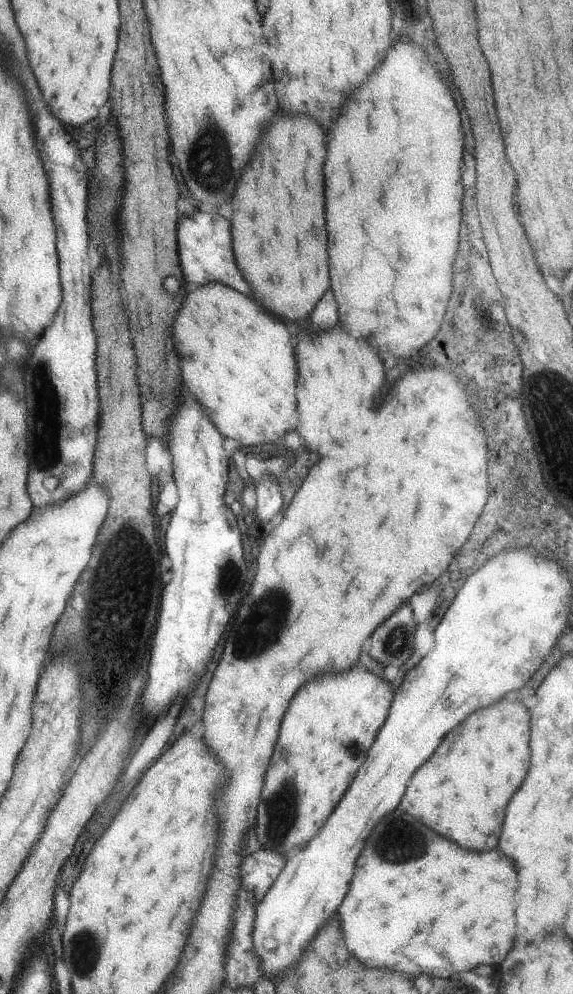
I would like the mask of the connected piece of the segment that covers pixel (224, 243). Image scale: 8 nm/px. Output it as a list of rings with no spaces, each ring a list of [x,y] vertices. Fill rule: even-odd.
[[[197,208],[191,215],[182,215],[176,224],[176,245],[182,276],[188,287],[199,287],[218,282],[235,288],[237,292],[251,296],[251,288],[239,274],[233,262],[232,240],[229,236],[229,222],[219,214],[200,212]]]

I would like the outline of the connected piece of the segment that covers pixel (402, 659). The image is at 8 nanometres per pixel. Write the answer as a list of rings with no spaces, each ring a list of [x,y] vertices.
[[[403,604],[387,620],[383,620],[371,634],[369,656],[383,667],[410,663],[416,622],[411,606]]]

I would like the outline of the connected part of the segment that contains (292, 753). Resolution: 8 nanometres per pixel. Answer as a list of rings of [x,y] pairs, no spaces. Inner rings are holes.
[[[345,670],[345,672],[339,672],[339,674],[321,674],[309,682],[305,682],[297,694],[295,694],[295,700],[289,702],[289,708],[287,712],[283,714],[281,718],[281,728],[279,728],[279,736],[277,736],[277,742],[273,746],[273,752],[271,758],[269,758],[269,766],[264,774],[263,790],[261,790],[261,802],[259,806],[256,806],[255,824],[257,824],[257,838],[261,846],[268,851],[275,852],[280,851],[283,856],[285,854],[291,854],[295,852],[299,847],[304,845],[313,835],[323,826],[325,819],[329,816],[329,813],[334,809],[337,802],[343,796],[343,793],[347,790],[349,783],[353,780],[355,771],[361,766],[361,763],[365,760],[367,749],[371,746],[376,732],[385,720],[392,696],[391,686],[384,678],[380,678],[373,672],[367,672],[367,670]]]

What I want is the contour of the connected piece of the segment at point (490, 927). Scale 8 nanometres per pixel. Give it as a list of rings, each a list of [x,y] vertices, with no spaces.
[[[395,808],[389,814],[383,816],[383,820],[377,822],[377,826],[373,826],[371,834],[365,839],[363,848],[355,859],[354,873],[349,881],[349,888],[346,890],[345,896],[342,898],[341,904],[336,908],[334,914],[339,921],[343,938],[347,942],[347,950],[365,966],[369,968],[391,968],[397,972],[405,972],[411,976],[419,976],[419,974],[427,974],[427,976],[439,976],[439,978],[447,978],[449,972],[461,972],[461,970],[471,970],[475,966],[481,964],[499,964],[505,954],[511,948],[513,942],[513,934],[515,934],[515,918],[513,918],[513,896],[517,890],[517,876],[515,876],[515,868],[509,862],[509,858],[505,860],[505,856],[499,854],[497,848],[489,850],[489,852],[469,852],[469,850],[461,850],[457,844],[433,834],[429,828],[425,828],[421,822],[417,822],[415,818],[409,818],[409,814],[405,814],[403,810]]]

